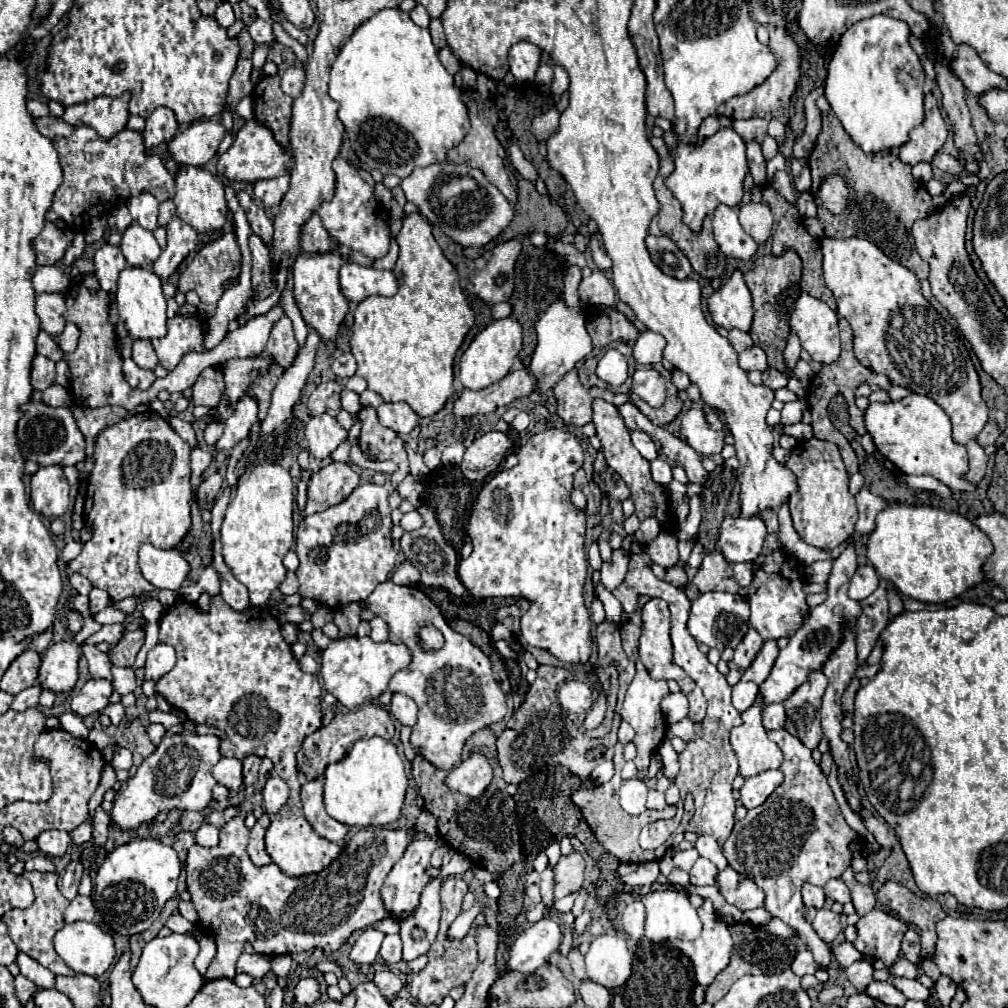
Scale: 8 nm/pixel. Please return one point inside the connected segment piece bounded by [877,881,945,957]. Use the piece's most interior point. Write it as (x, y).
(925, 913)

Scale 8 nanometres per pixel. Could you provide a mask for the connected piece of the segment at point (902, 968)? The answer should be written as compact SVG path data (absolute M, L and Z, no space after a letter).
M903 959L903 961L899 961L899 963L895 963L895 965L891 967L889 975L891 975L891 977L907 977L907 979L917 979L919 971L917 971L917 965L913 965L913 963L909 963L907 959Z

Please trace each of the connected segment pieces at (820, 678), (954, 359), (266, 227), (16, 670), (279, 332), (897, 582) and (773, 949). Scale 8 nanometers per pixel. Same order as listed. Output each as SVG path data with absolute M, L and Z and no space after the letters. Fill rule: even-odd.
M821 671L809 673L809 679L783 701L787 711L787 731L795 731L795 735L803 741L807 749L817 749L823 731L821 731L821 699L827 687L827 679Z
M825 237L821 241L821 251L823 279L833 291L837 313L845 317L853 329L853 349L859 363L875 373L885 375L893 385L905 387L919 395L927 395L935 403L939 403L953 423L953 439L957 443L965 445L969 439L975 439L989 419L988 407L981 399L977 371L957 329L947 319L943 319L935 311L935 307L921 295L921 283L917 275L911 269L891 261L875 243L867 239Z
M239 191L237 199L239 199L239 205L249 219L249 227L251 227L253 235L261 237L261 241L265 245L271 245L273 243L273 223L271 223L271 219L265 215L263 209L259 209L255 205L255 201L245 191Z
M27 647L5 671L5 675L1 679L1 689L17 695L19 691L31 687L37 679L39 663L41 663L41 657L37 655L37 651Z
M281 317L271 329L271 337L269 337L267 347L261 353L261 357L271 359L273 365L281 365L287 371L293 365L293 361L297 359L297 353L299 353L299 343L293 335L291 321L289 321L289 317Z
M893 503L877 515L873 533L867 539L867 559L881 579L889 581L901 595L925 603L957 599L983 581L983 563L993 545L969 519L935 507L913 507Z
M735 923L729 927L735 947L733 947L733 955L731 955L731 963L715 977L715 981L707 987L705 991L705 1001L715 1005L727 991L729 987L743 975L761 975L761 973L781 973L785 969L791 967L793 963L793 955L797 953L797 947L791 939L781 939L777 935L771 935L767 931L763 931L761 927L755 925L747 925L747 923Z

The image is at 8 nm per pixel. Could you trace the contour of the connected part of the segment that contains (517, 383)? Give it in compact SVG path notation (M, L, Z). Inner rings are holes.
M527 369L511 371L499 383L493 383L481 391L463 389L459 399L455 401L455 415L481 415L491 413L497 407L509 405L519 397L531 395L537 389L537 379L529 375Z

